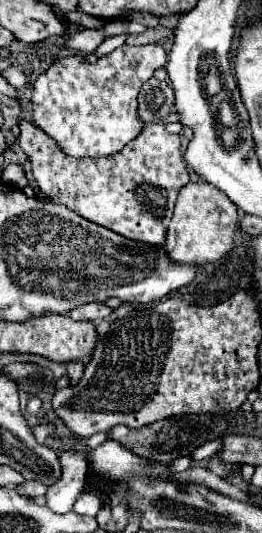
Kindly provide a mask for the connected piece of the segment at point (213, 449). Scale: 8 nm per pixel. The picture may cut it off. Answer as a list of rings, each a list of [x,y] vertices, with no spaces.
[[[218,439],[218,441],[204,443],[202,447],[198,447],[198,451],[192,453],[192,459],[194,459],[194,461],[200,461],[200,459],[206,459],[206,457],[212,457],[212,455],[216,455],[216,453],[220,451],[220,447],[222,447],[222,441],[220,441],[220,439]]]

